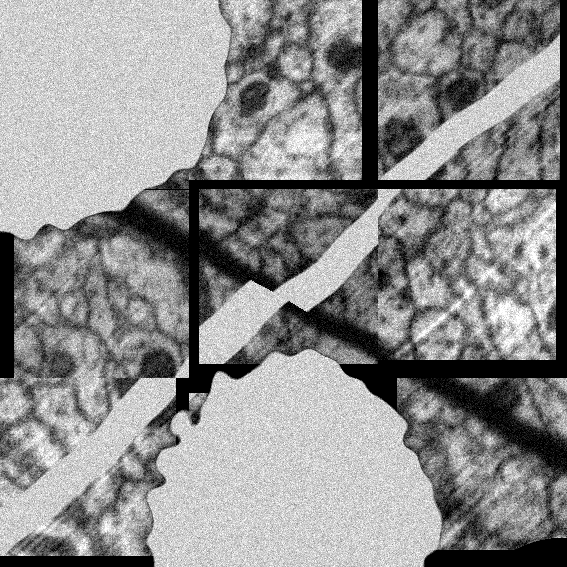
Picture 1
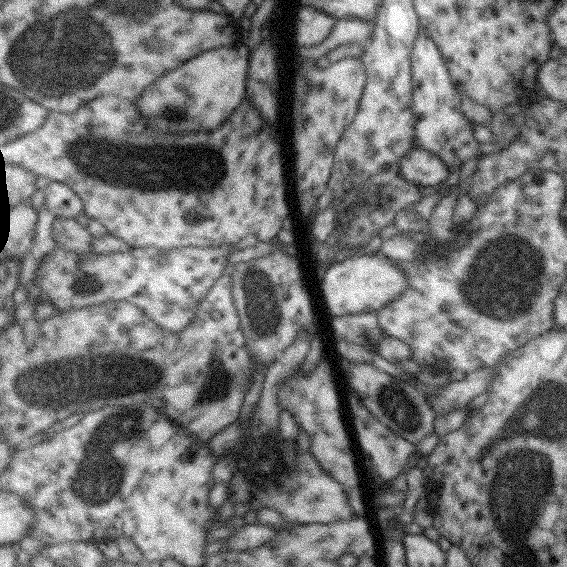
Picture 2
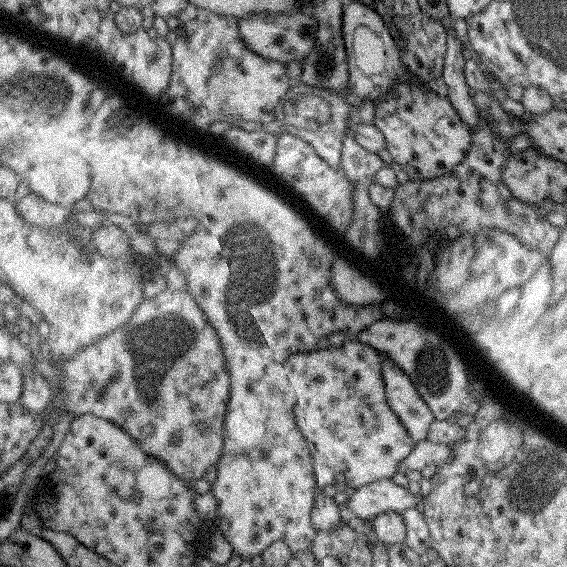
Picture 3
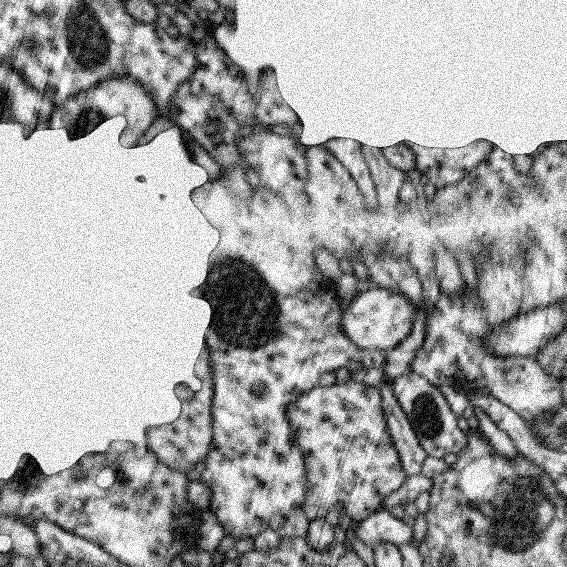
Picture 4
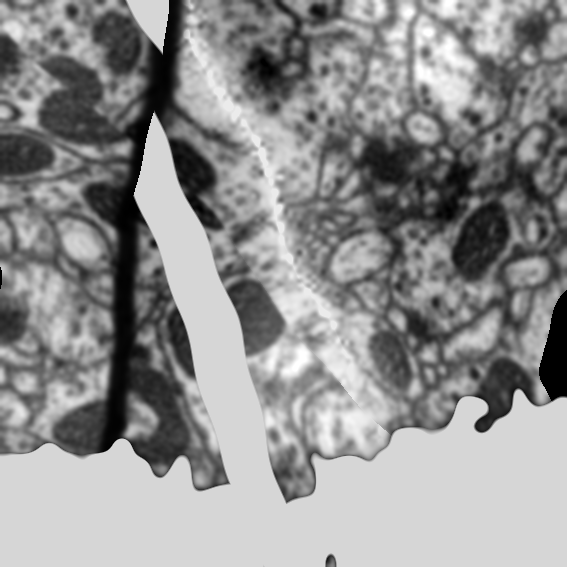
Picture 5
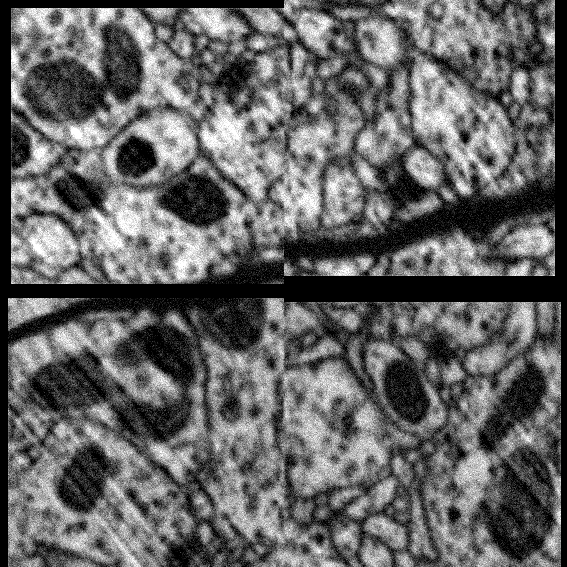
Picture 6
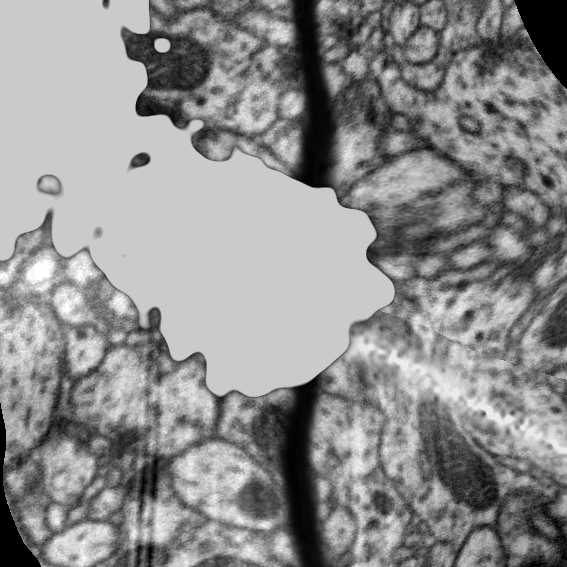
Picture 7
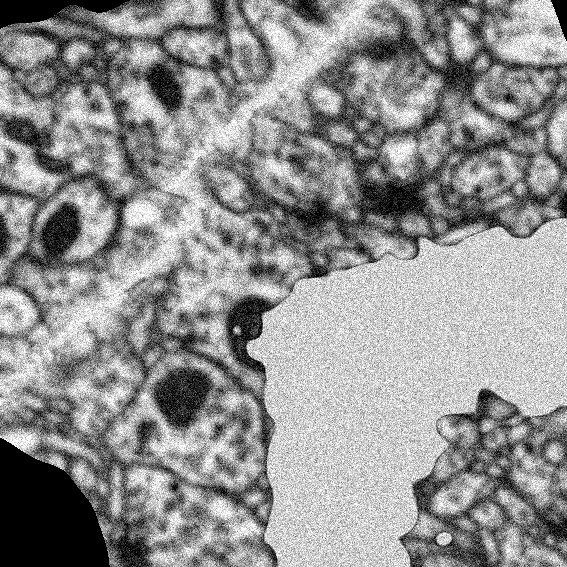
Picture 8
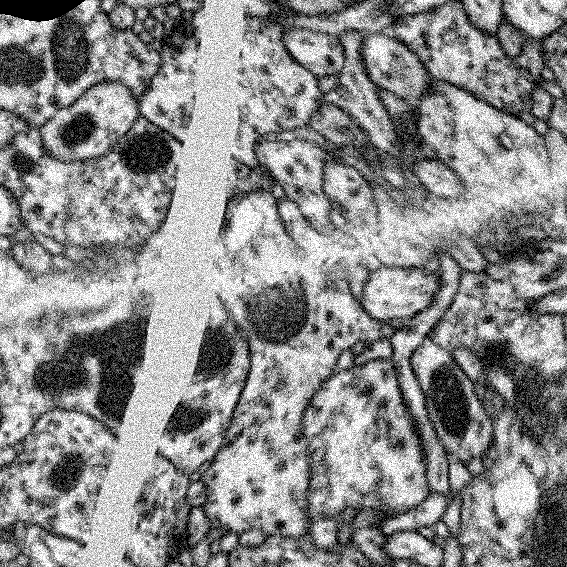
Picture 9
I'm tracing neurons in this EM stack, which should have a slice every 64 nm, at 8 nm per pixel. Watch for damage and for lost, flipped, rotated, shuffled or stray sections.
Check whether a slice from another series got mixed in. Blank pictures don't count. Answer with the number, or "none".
1

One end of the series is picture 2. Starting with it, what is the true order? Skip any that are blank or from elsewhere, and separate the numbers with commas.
2, 7, 5, 6, 9, 4, 3, 8

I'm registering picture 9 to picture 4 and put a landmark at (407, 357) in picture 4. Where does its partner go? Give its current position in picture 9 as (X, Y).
(420, 327)

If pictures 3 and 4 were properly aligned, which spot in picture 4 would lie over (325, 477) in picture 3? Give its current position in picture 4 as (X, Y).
(323, 508)

